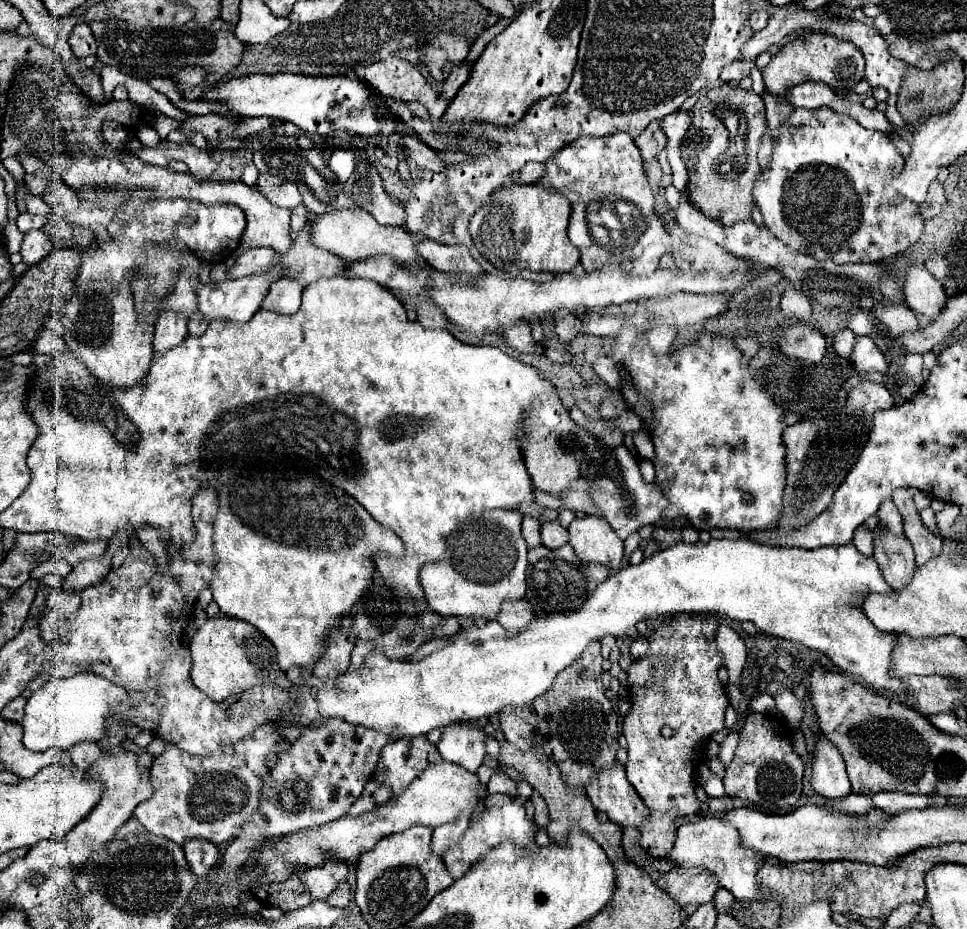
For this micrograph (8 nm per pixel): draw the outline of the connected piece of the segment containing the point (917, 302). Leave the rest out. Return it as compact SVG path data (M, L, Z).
M914 265L906 273L906 283L904 283L904 295L906 295L906 305L918 313L926 315L930 319L936 319L944 305L946 305L946 291L940 281L936 281L924 265Z

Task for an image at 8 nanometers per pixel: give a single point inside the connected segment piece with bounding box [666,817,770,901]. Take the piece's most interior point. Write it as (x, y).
(711, 843)

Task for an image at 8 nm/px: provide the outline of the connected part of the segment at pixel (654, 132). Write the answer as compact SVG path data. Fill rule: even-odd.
M652 121L652 125L648 125L648 129L644 129L644 133L638 135L634 141L638 149L642 151L644 161L654 159L666 147L666 135L662 131L662 121Z

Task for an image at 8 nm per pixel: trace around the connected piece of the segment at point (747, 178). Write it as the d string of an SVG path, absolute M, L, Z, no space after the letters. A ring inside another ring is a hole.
M722 83L702 95L692 107L692 113L694 123L704 133L700 149L706 149L706 153L696 157L696 169L690 171L690 201L706 217L724 225L732 225L732 221L752 219L752 185L762 171L758 165L758 147L766 131L762 95L756 95L752 89L746 91L738 85L732 87Z

